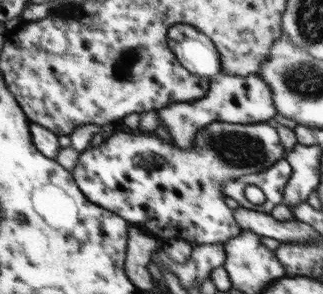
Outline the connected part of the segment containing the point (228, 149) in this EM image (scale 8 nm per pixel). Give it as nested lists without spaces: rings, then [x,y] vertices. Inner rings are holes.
[[[215,121],[197,131],[197,138],[191,147],[179,149],[173,141],[164,143],[155,131],[109,132],[100,146],[90,146],[79,155],[75,168],[71,170],[80,190],[96,206],[113,211],[128,219],[151,236],[165,240],[183,239],[194,246],[199,244],[225,245],[239,235],[239,224],[233,218],[233,210],[225,206],[225,193],[220,187],[223,182],[241,176],[256,175],[271,168],[285,157],[283,144],[279,140],[274,124],[255,122],[237,124]]]

